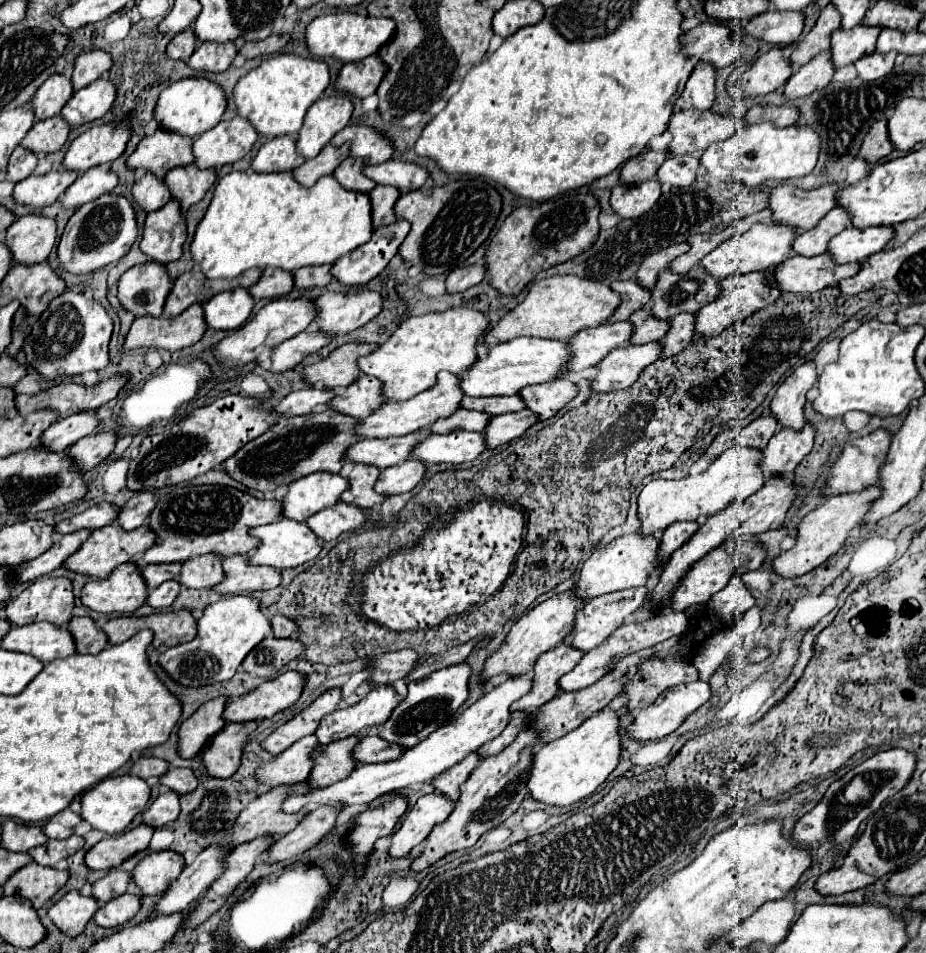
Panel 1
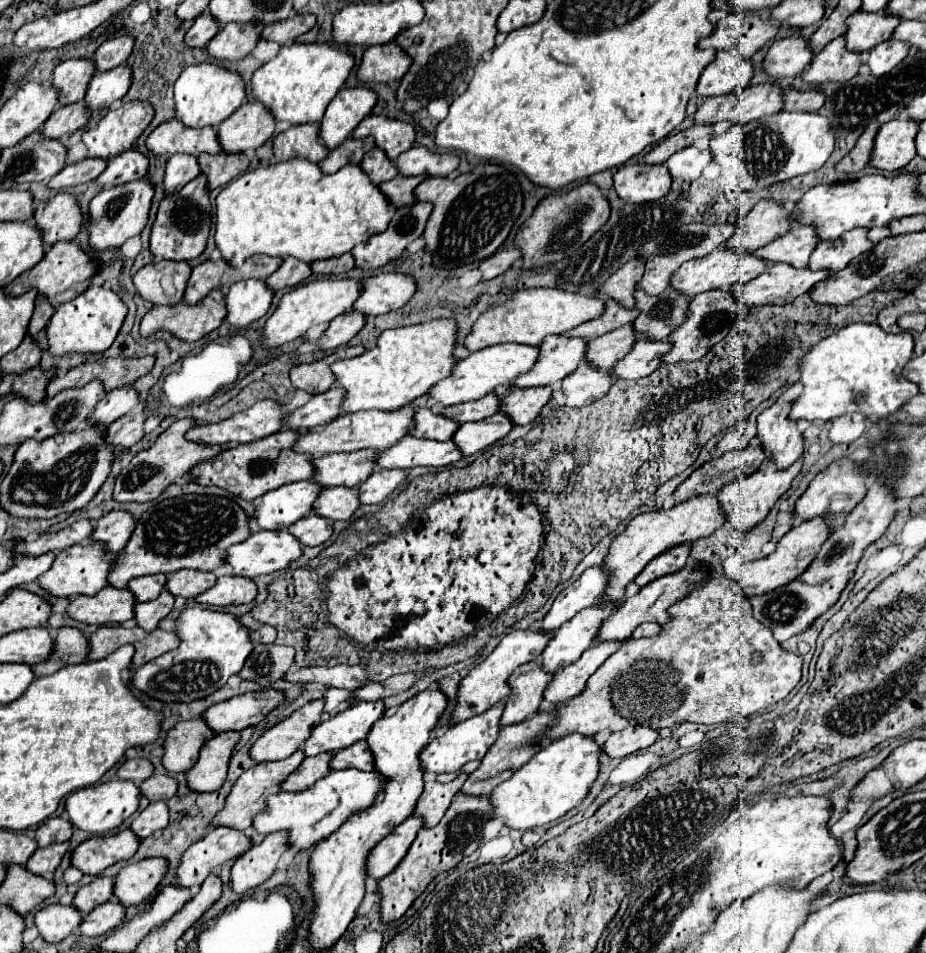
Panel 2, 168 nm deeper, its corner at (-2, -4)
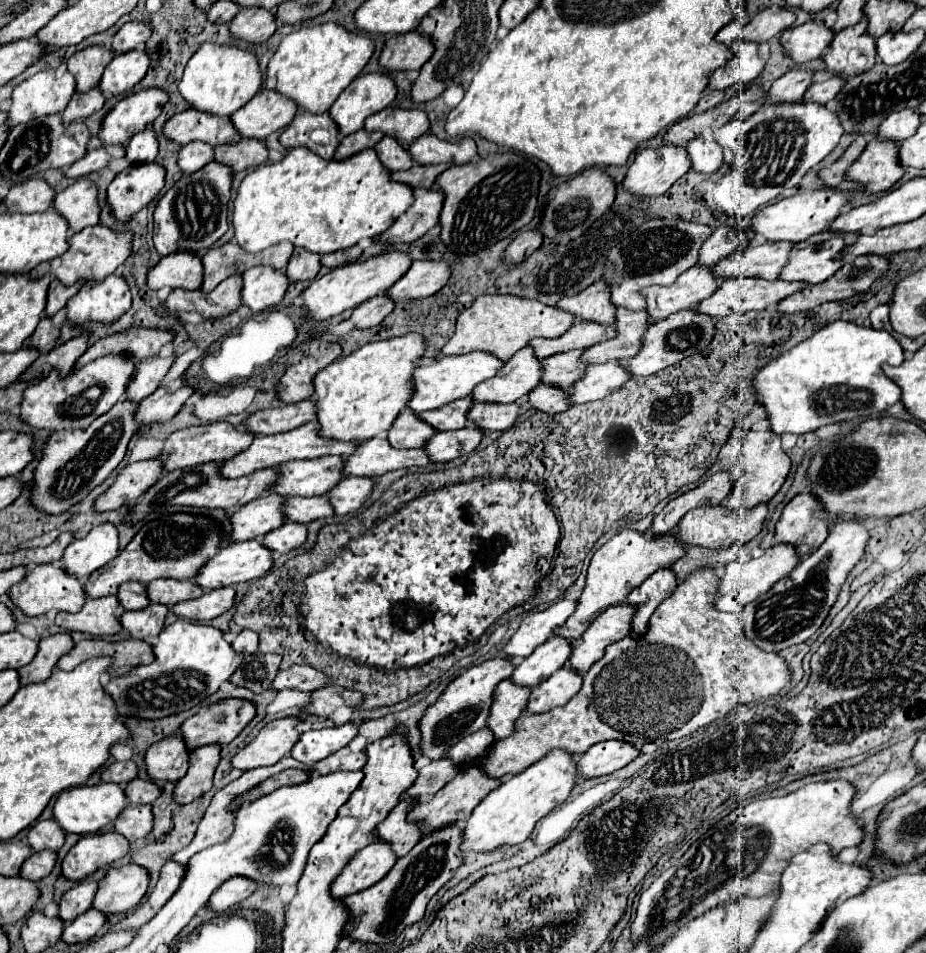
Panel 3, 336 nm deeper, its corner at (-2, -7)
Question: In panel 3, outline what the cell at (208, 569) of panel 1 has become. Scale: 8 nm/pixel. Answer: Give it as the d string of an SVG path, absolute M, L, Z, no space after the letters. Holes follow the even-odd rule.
M154 580L148 584L148 598L152 602L160 602L166 606L174 606L184 600L200 598L204 590L194 580Z

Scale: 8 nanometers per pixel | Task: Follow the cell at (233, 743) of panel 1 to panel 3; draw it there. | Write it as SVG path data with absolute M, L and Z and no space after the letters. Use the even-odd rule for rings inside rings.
M208 744L190 752L190 768L182 780L176 782L174 800L190 804L212 790L214 770L220 762L220 744Z

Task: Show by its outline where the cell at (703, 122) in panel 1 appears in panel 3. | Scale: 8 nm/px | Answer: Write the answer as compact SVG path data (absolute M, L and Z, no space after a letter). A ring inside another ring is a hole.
M792 68L790 72L774 80L774 84L766 92L766 100L768 102L800 102L810 82L812 82L812 72L806 72L802 68Z

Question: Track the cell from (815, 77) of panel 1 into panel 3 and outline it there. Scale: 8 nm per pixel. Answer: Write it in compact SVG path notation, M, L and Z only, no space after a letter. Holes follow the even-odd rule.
M866 20L836 32L830 50L824 54L826 70L834 76L856 76L874 66L874 38L866 34Z

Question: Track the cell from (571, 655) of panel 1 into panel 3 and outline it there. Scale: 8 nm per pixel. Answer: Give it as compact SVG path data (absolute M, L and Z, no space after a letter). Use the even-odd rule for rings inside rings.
M510 678L502 680L494 690L494 702L490 708L488 726L496 738L506 738L514 732L516 720L526 712L526 702L530 698L528 686L518 686Z

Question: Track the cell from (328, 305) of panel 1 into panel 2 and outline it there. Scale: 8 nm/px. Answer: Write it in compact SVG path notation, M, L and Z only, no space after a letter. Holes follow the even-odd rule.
M390 271L390 273L380 273L376 277L370 277L364 281L364 291L360 299L354 303L356 311L362 311L366 317L378 317L384 315L392 309L400 309L410 301L410 297L416 293L416 279L412 275L406 275L402 271Z

